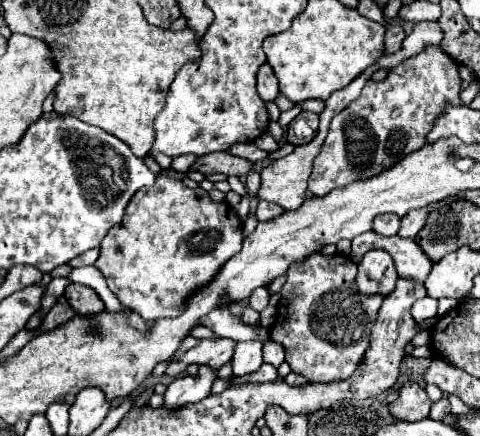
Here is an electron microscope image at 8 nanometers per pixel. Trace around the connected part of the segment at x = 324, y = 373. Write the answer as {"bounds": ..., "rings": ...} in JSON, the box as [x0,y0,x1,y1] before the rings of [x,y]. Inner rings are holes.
{"bounds":[271,254,383,382],"rings":[[[311,254],[311,258],[295,262],[295,266],[287,270],[271,340],[283,344],[285,360],[293,372],[311,382],[349,378],[367,352],[383,294],[361,294],[355,284],[355,274],[357,264],[341,254]]]}

